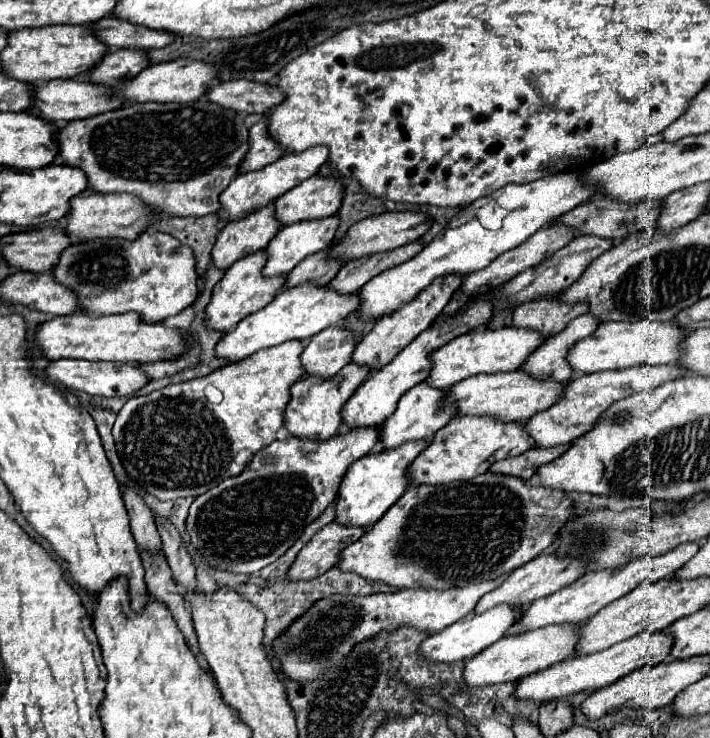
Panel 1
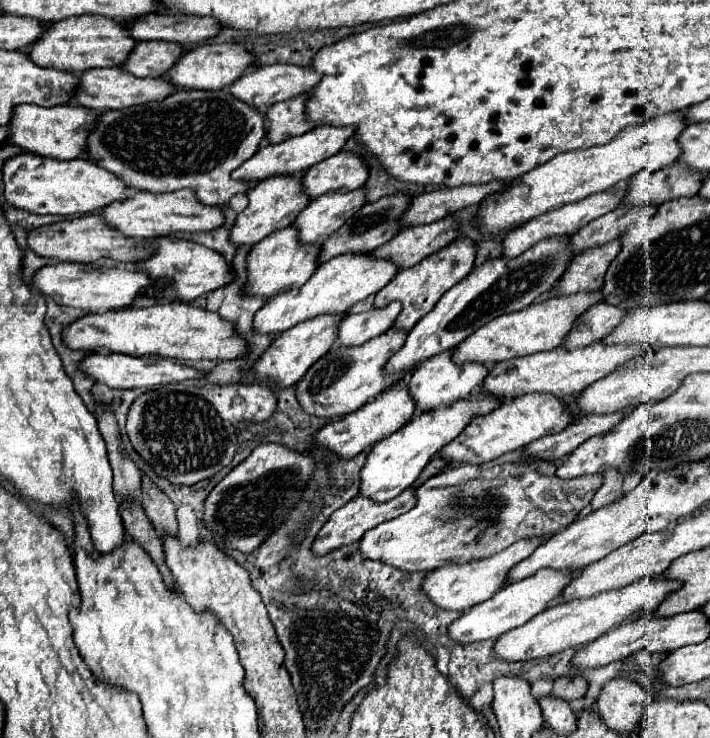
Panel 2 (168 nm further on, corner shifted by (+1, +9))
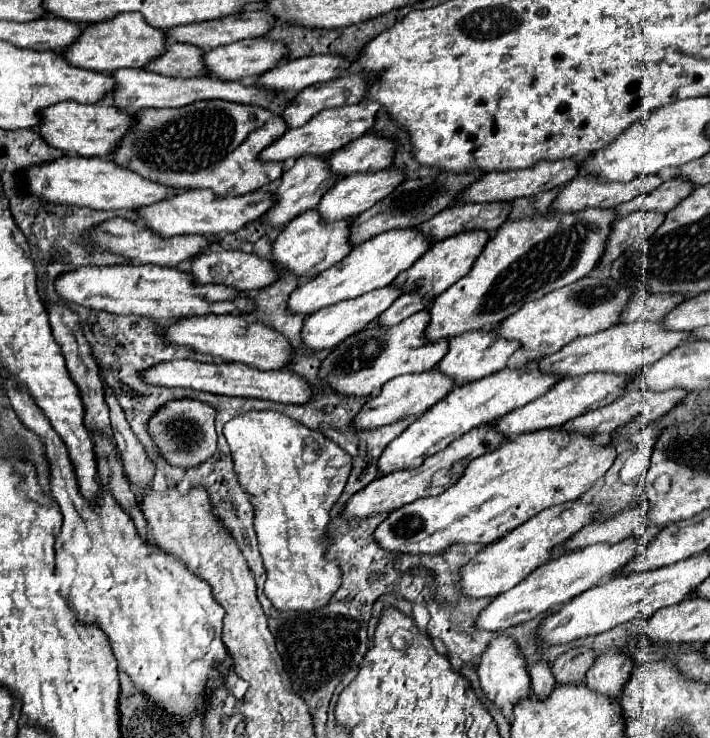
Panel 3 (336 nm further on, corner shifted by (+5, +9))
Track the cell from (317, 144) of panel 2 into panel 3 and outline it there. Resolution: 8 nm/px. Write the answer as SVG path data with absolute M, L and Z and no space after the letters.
M359 102L359 104L353 104L353 106L323 110L315 118L311 118L311 122L307 122L307 126L287 130L281 138L275 140L275 144L261 150L261 154L257 158L261 162L271 162L271 160L273 162L285 162L289 158L297 160L301 156L329 156L331 152L335 152L335 150L343 148L345 144L363 136L373 126L377 110L379 110L377 102Z

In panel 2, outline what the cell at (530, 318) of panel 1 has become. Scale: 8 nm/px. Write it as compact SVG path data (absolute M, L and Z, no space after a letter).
M615 238L595 250L585 250L575 256L569 270L563 274L551 296L567 296L581 290L599 290L609 264L621 250L621 238Z

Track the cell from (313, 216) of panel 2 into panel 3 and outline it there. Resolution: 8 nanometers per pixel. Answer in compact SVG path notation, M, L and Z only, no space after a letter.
M395 168L379 170L379 172L373 172L373 174L351 174L351 176L341 178L333 188L329 188L323 194L323 198L321 198L319 206L317 206L321 222L329 224L329 222L339 222L339 220L347 220L347 218L359 216L361 212L371 208L375 202L379 202L381 198L389 196L399 182L403 182L403 172L399 172Z

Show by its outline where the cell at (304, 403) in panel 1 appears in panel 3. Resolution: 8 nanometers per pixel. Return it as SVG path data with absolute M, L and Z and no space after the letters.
M421 310L419 314L413 314L391 328L379 328L377 324L371 324L371 328L359 330L357 334L343 340L337 348L333 348L321 362L317 372L319 382L329 386L335 394L365 398L377 394L381 386L395 376L431 370L435 362L439 362L447 352L447 340L427 344L423 340L427 320L429 312Z

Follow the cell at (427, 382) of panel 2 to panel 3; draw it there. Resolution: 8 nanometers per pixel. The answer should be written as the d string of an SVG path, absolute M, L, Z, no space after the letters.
M471 332L463 334L459 338L449 340L449 350L441 358L441 362L435 366L441 374L453 380L453 384L461 386L467 382L475 382L481 378L487 378L507 366L507 358L519 348L519 342L509 342L503 338L495 338L493 332Z

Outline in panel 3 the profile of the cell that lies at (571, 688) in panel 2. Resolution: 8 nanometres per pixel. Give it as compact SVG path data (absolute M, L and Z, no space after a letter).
M575 648L561 654L551 666L551 672L557 684L581 684L585 682L585 674L593 662L595 654L589 648Z

